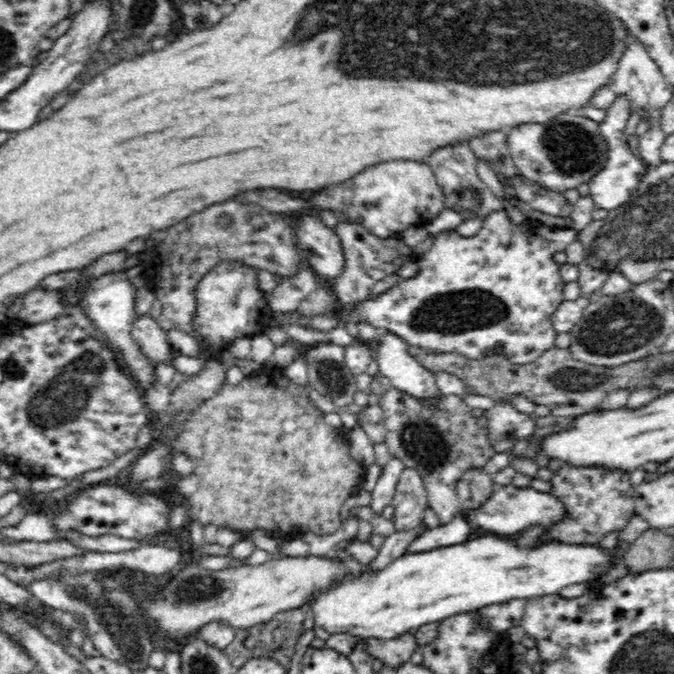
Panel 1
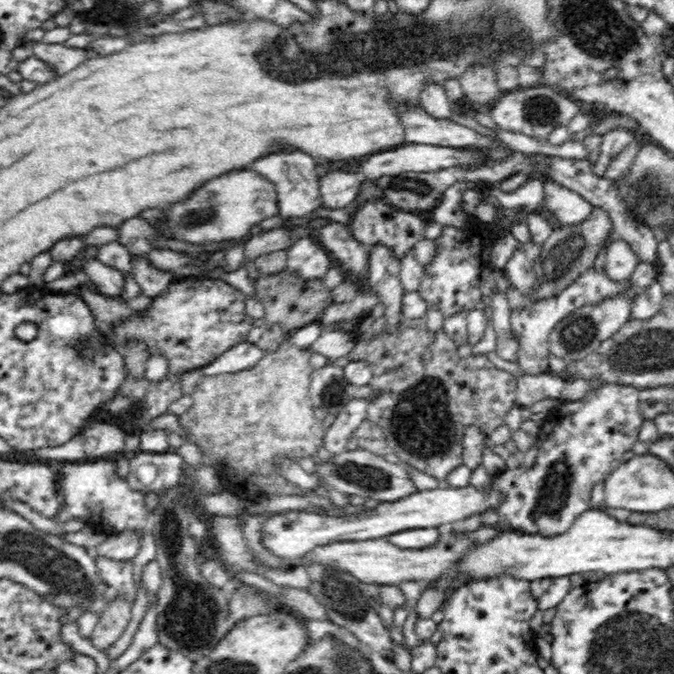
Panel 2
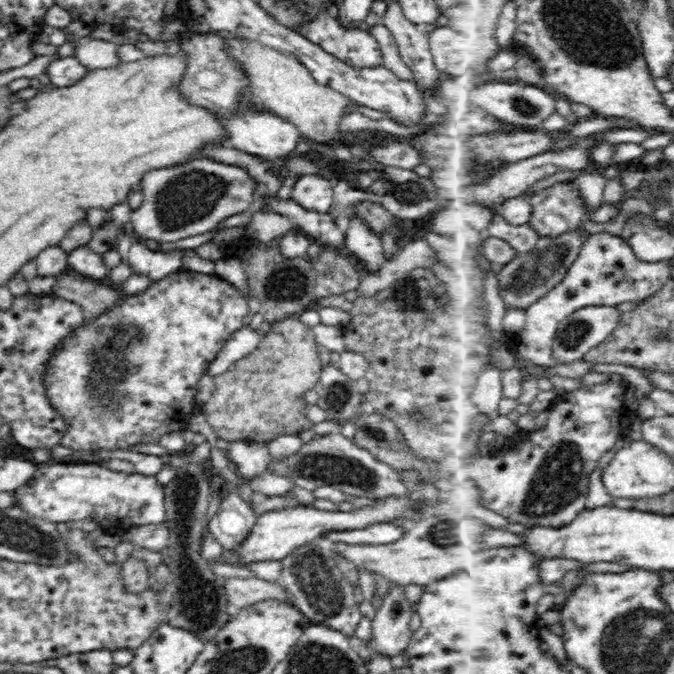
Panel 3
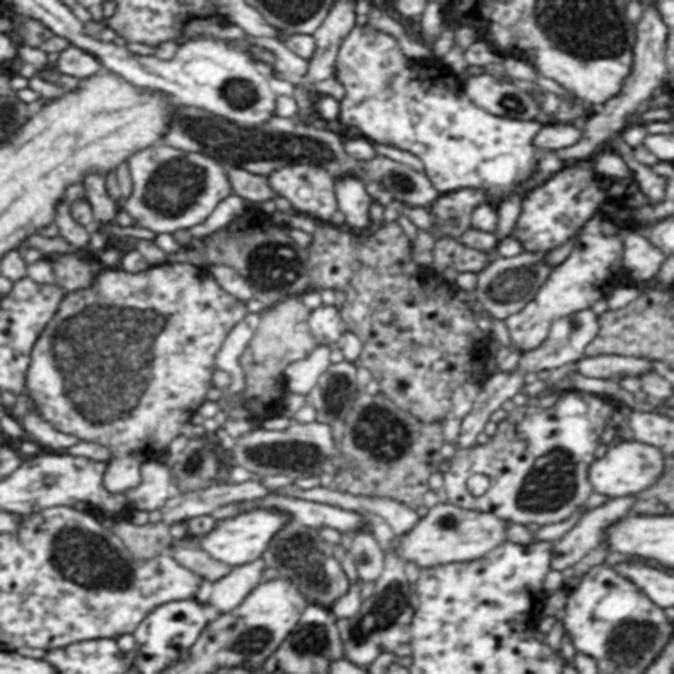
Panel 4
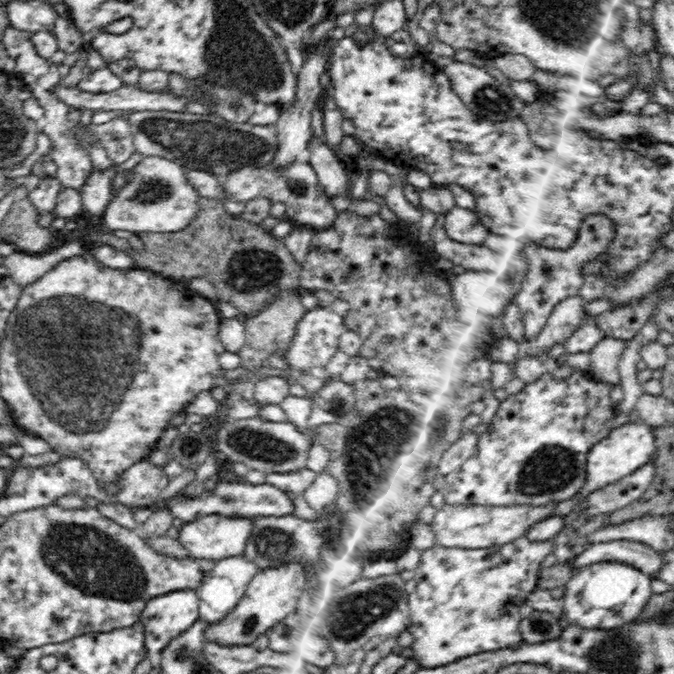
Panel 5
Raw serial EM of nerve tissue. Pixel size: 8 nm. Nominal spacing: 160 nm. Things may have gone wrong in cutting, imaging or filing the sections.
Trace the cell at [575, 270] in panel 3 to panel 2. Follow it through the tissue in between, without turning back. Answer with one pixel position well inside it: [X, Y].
[533, 328]

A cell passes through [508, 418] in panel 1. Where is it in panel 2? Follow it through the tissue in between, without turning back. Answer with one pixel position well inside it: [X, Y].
[531, 389]

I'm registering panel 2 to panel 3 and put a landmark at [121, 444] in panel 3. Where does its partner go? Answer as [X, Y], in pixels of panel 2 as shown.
[109, 437]

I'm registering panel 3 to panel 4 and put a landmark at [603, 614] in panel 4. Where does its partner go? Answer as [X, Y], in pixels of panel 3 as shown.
[603, 609]

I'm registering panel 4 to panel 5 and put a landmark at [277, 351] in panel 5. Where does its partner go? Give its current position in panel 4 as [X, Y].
[280, 341]

